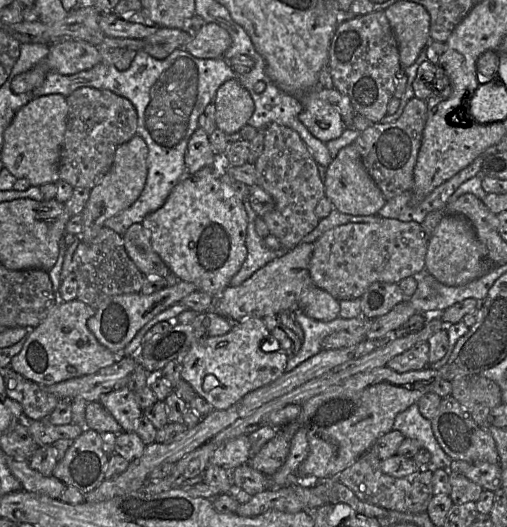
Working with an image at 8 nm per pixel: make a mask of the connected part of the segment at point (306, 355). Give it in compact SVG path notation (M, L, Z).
M295 310L295 319L301 326L304 339L300 351L291 358L288 358L284 373L288 373L302 362L308 360L322 350L324 338L334 332L354 328L364 324L363 316L345 319L337 317L332 321L319 321L310 318L300 310Z

